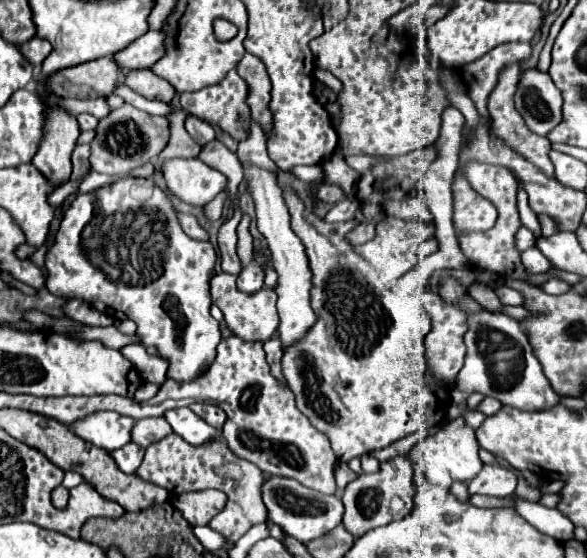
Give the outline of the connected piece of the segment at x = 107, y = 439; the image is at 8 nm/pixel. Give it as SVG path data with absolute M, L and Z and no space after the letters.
M101 410L99 414L89 414L83 422L71 422L69 428L85 442L111 452L131 440L133 424L135 420L129 416Z

